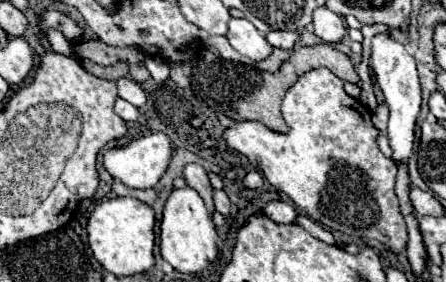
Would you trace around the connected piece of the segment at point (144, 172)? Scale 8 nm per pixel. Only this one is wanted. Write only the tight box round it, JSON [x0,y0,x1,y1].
[103,133,173,189]

